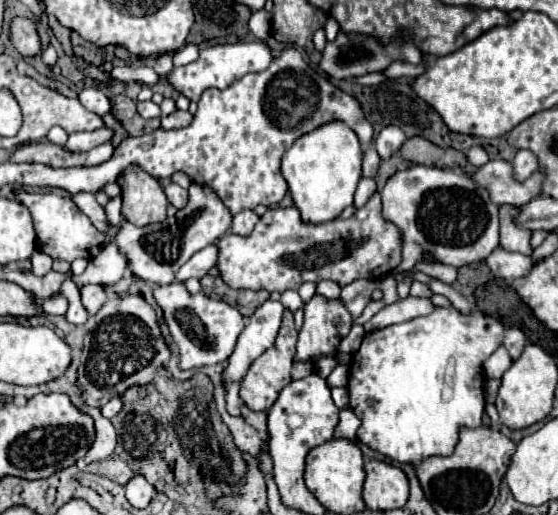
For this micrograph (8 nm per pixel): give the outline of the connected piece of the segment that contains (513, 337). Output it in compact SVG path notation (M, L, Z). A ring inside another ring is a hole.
M507 328L505 330L503 346L509 350L509 354L511 354L513 360L517 360L521 356L525 344L527 344L527 338L525 338L525 334L519 328Z

